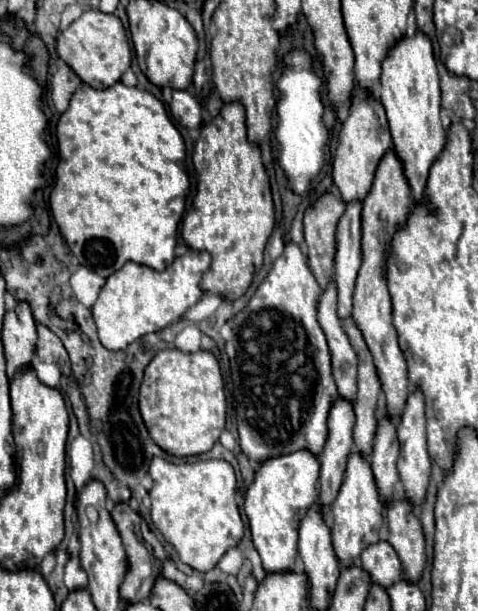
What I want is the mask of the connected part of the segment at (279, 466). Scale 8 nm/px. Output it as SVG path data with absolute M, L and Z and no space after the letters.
M298 451L260 463L252 487L246 493L244 513L248 517L252 543L260 553L266 573L286 573L294 569L298 527L306 511L318 501L318 459L312 453Z

